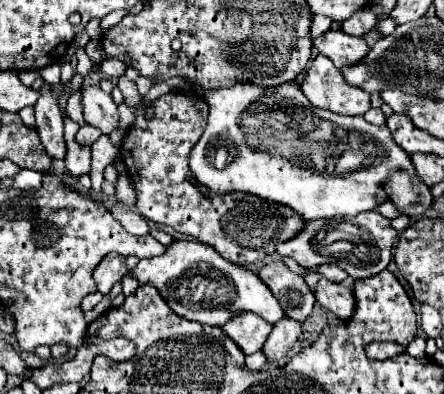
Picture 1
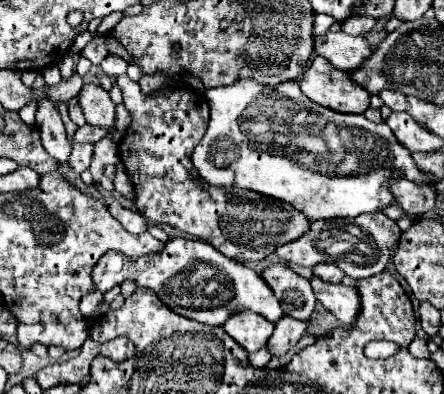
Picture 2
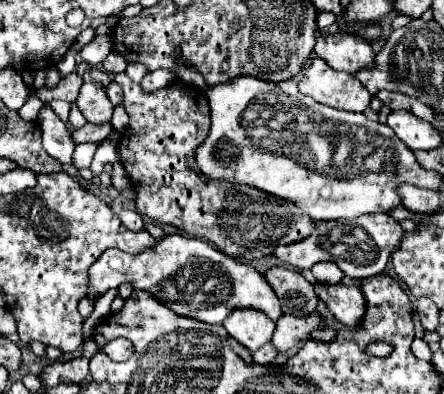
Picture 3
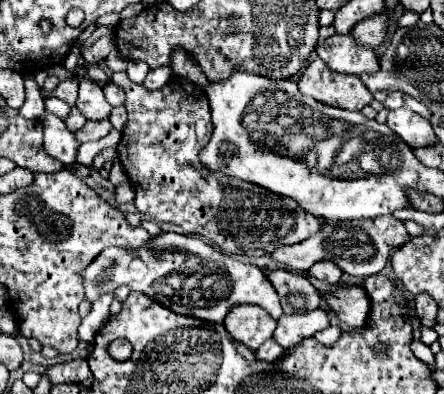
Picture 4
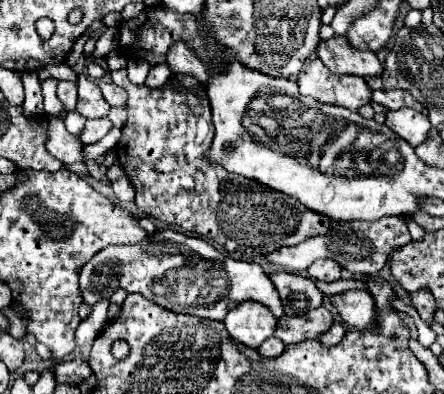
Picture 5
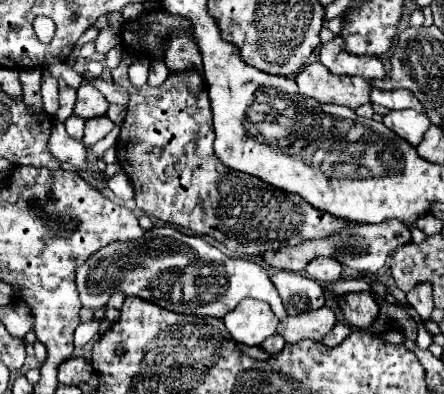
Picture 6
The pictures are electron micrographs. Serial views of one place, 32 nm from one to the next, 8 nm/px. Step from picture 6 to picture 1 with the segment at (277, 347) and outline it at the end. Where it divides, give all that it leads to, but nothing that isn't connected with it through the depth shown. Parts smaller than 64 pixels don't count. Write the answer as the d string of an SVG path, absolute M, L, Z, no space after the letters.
M256 352L256 354L244 358L244 370L246 372L258 372L258 370L262 370L264 364L266 364L266 360L264 360L262 352Z

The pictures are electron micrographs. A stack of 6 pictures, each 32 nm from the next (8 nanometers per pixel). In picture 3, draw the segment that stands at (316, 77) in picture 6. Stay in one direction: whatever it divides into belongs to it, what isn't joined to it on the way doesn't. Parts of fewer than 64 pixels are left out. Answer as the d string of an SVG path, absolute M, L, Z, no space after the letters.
M322 58L312 60L304 70L298 88L318 104L348 112L364 112L372 100L368 90L352 74L332 70Z

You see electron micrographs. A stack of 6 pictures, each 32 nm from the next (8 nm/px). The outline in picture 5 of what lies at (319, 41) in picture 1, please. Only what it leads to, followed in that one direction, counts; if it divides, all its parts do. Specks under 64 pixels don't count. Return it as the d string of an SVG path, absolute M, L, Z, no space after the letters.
M332 36L318 44L318 58L330 72L354 76L378 76L382 64L374 52L362 52L350 46L346 36Z

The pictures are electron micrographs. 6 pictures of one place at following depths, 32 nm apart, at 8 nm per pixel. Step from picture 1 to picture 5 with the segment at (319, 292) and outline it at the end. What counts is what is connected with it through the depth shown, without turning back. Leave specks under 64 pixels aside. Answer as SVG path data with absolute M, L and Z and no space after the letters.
M348 290L334 294L330 296L330 302L348 328L364 330L372 324L372 316L376 316L376 306L372 304L368 290Z

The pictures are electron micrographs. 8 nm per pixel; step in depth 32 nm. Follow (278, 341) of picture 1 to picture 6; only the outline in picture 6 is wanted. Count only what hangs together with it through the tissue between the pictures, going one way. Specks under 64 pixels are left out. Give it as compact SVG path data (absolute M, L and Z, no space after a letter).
M322 306L300 316L286 316L284 320L280 320L276 334L282 336L288 344L296 344L306 338L322 342L322 338L334 328L334 324L336 324L334 312L328 306Z

